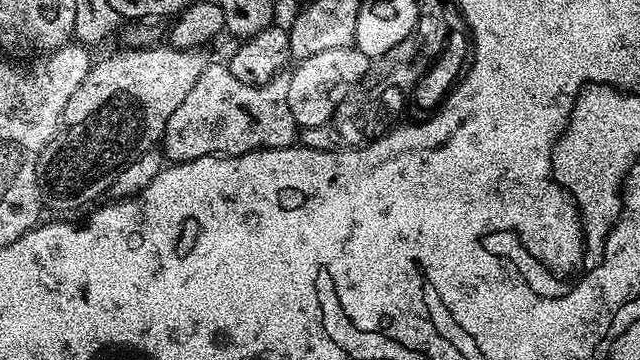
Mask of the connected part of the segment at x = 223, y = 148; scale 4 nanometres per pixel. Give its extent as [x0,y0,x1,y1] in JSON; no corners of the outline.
[161,62,301,163]

